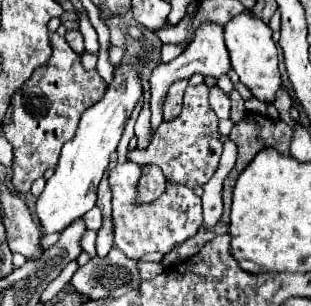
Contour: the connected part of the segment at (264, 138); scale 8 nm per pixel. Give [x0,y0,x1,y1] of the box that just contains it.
[210,112,292,234]

